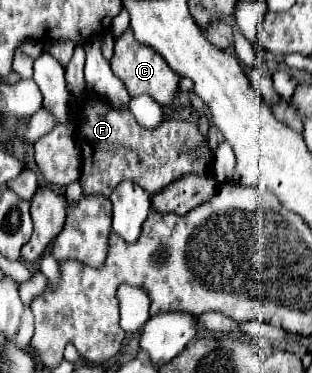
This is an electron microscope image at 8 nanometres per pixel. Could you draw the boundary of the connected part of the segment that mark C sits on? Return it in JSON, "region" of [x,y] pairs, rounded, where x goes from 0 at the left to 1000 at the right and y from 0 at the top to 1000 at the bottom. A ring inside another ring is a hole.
{"region":[[[407,80],[394,97],[369,107],[369,145],[356,155],[356,188],[369,193],[375,209],[401,220],[420,257],[478,252],[516,284],[542,284],[574,247],[580,204],[561,188],[548,188],[548,177],[529,166],[529,155],[516,155],[516,145],[503,145],[490,129],[465,118],[446,118],[426,97],[426,80]]]}

